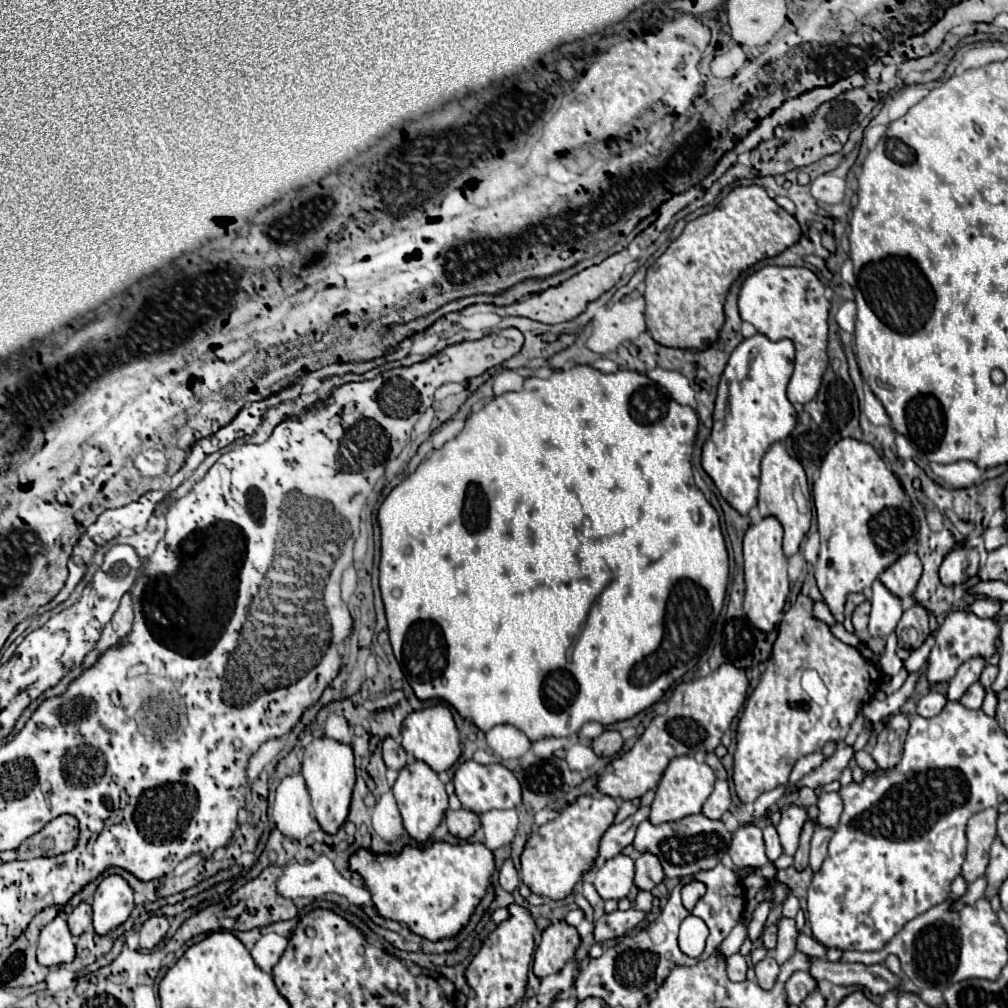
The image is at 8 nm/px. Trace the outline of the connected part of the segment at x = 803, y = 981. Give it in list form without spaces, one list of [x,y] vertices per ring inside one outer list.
[[[795,972],[785,986],[787,1002],[789,1004],[801,1004],[815,988],[817,988],[817,980],[809,972]]]

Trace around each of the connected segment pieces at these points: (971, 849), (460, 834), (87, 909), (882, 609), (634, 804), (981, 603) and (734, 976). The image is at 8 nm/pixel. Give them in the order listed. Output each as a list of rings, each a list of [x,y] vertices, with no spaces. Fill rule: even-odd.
[[[987,808],[973,814],[967,822],[967,852],[961,866],[961,876],[967,884],[985,874],[985,866],[989,864],[989,846],[997,836],[997,816],[995,808]]]
[[[449,810],[445,814],[445,822],[449,826],[449,832],[461,840],[467,840],[469,836],[475,834],[475,830],[481,826],[479,822],[479,816],[471,810]]]
[[[81,902],[69,916],[67,916],[67,924],[69,924],[69,930],[73,936],[81,936],[87,926],[91,924],[91,906],[87,902]]]
[[[877,580],[873,582],[873,596],[871,596],[871,620],[869,620],[869,636],[879,636],[879,638],[887,638],[897,622],[901,620],[903,608],[901,608],[901,600],[893,594],[889,594],[889,590]]]
[[[625,800],[625,802],[621,804],[617,816],[615,816],[615,822],[623,822],[627,816],[631,816],[631,814],[639,808],[639,804],[641,804],[639,800]]]
[[[979,598],[969,606],[969,612],[977,614],[979,618],[995,618],[1001,610],[1001,600],[993,598]]]
[[[733,954],[727,958],[727,974],[729,974],[729,980],[733,980],[733,982],[745,980],[747,964],[745,964],[745,958],[741,954]]]

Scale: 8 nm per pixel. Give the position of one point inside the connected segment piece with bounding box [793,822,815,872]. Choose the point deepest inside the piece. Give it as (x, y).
(802, 855)

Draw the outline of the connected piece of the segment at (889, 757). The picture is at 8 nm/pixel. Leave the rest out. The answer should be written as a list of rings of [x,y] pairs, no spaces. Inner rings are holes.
[[[895,714],[889,718],[883,732],[877,736],[877,744],[871,756],[881,770],[891,770],[901,760],[907,730],[909,730],[909,718],[905,714]]]

